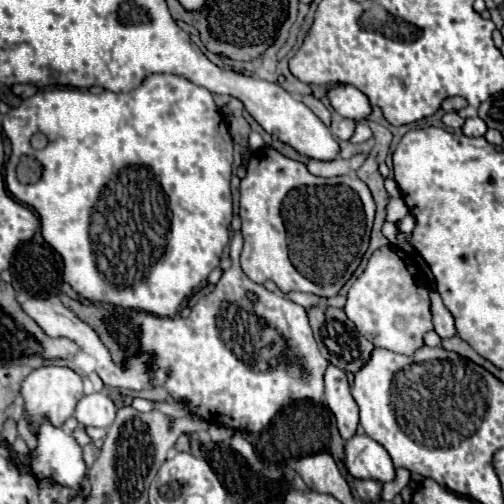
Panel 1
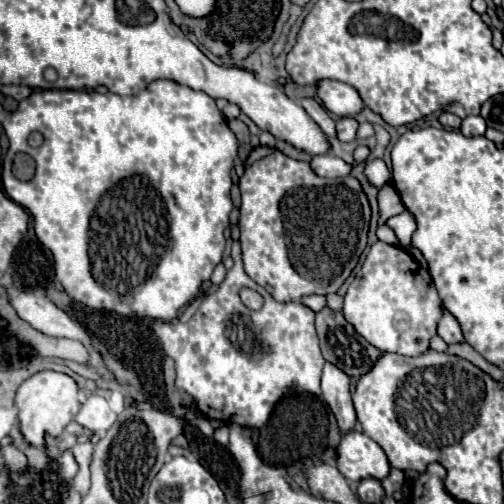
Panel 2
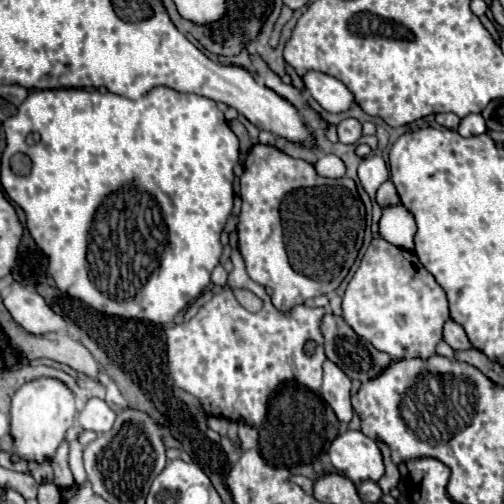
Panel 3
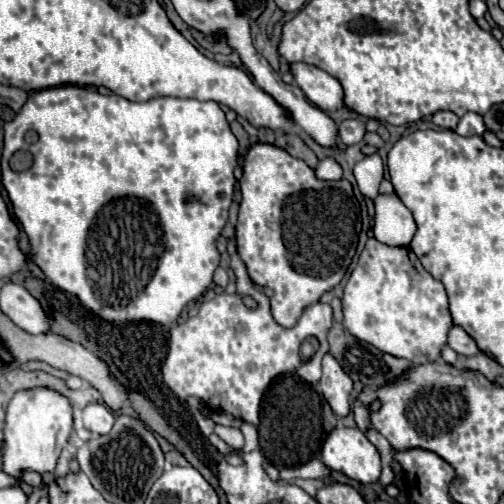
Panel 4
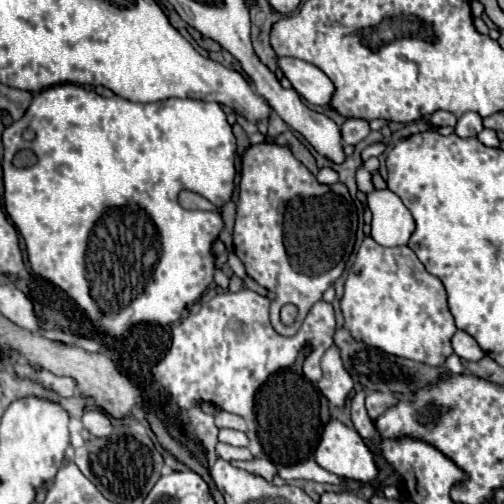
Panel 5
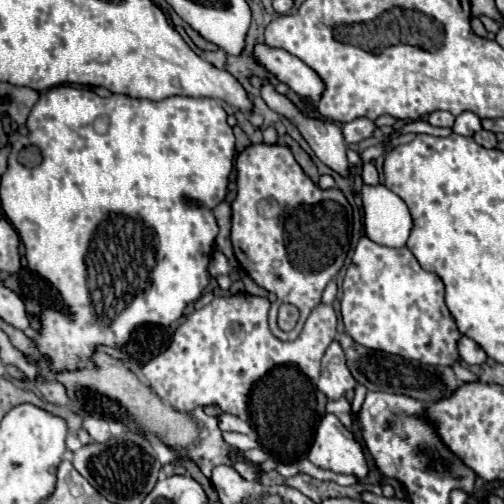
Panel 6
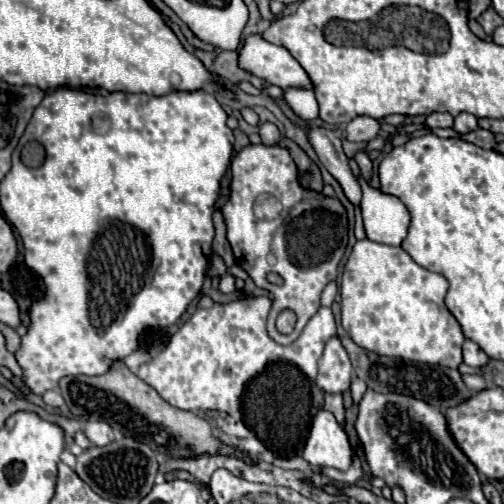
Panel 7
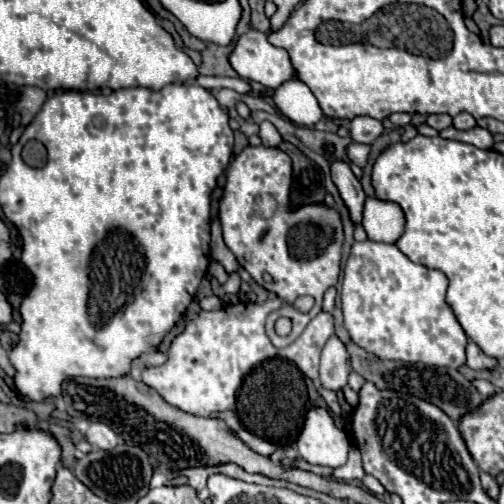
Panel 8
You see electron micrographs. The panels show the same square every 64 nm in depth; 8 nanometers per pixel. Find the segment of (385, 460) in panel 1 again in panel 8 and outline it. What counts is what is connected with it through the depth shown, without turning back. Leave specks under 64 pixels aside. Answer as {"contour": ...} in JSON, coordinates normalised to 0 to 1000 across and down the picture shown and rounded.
{"contour":[[[615,810],[599,853],[583,869],[595,905],[615,921],[675,929],[690,913],[690,865],[675,853],[643,810]]]}

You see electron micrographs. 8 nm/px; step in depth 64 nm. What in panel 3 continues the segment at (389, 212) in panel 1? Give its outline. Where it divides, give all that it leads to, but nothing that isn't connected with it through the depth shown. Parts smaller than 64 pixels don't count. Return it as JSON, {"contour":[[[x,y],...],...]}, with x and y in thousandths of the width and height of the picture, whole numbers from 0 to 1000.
{"contour":[[[762,361],[750,381],[746,381],[746,401],[754,409],[774,409],[774,405],[794,405],[794,393],[786,385],[786,373],[778,361]]]}

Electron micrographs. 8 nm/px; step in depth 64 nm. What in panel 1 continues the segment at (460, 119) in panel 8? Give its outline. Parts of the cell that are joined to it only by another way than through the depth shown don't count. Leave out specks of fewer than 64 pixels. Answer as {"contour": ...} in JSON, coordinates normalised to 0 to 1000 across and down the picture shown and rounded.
{"contour":[[[925,234],[921,250],[917,250],[917,262],[925,270],[960,270],[964,266],[964,246],[956,234]]]}

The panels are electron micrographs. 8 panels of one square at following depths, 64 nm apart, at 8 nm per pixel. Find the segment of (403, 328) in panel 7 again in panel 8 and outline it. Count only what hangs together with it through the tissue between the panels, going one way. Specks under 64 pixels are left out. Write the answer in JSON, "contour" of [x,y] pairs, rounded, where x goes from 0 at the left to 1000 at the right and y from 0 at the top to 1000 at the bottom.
{"contour":[[[738,476],[706,480],[683,532],[683,563],[675,579],[683,651],[714,690],[754,706],[758,714],[802,714],[817,722],[837,718],[869,730],[913,730],[917,722],[925,722],[921,690],[929,683],[929,667],[917,655],[901,615],[885,599],[885,567],[889,556],[873,536],[857,536],[817,520],[782,484]]]}

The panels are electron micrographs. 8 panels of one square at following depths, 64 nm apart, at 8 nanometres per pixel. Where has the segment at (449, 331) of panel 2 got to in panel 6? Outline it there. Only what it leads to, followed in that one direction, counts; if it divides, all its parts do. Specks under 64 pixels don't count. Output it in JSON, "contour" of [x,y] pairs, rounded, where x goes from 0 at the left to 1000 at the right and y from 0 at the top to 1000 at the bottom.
{"contour":[[[917,667],[913,679],[909,679],[909,694],[913,694],[913,710],[925,718],[925,722],[956,722],[968,706],[964,698],[933,671]]]}

